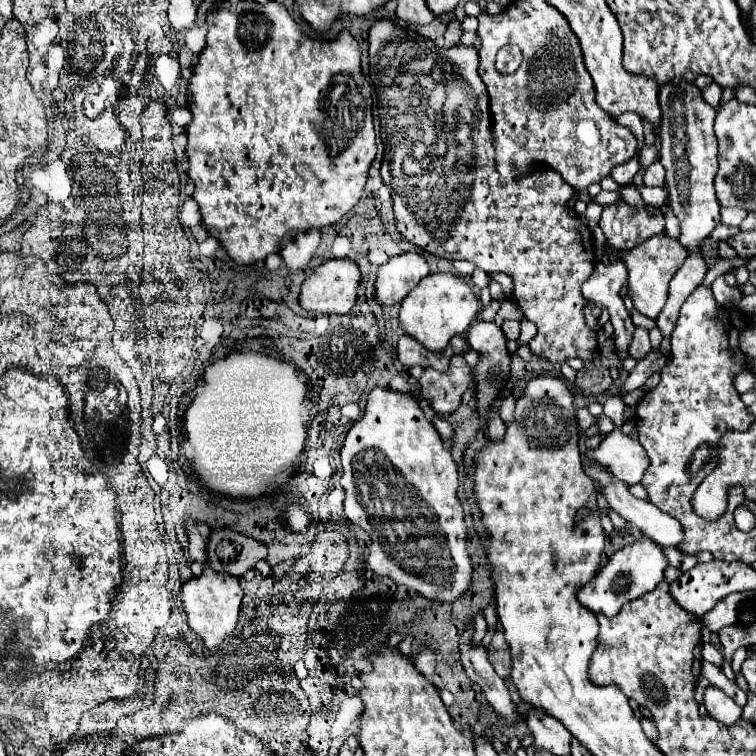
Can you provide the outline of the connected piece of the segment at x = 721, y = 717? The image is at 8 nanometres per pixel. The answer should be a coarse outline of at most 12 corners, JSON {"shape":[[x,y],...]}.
{"shape":[[704,689],[708,715],[722,725],[734,725],[742,715],[724,691]]}

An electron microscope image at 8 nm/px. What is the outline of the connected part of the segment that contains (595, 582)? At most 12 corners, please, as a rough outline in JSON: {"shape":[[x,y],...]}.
{"shape":[[654,541],[612,555],[578,591],[592,613],[614,617],[654,591],[668,561]]}

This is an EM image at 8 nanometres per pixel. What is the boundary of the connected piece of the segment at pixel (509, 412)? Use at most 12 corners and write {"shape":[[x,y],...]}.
{"shape":[[515,397],[502,400],[499,411],[506,423],[514,421]]}

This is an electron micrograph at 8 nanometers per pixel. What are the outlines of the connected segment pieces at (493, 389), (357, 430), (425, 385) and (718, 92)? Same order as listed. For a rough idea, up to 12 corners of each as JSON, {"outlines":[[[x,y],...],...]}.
{"outlines":[[[474,321],[466,341],[476,365],[478,411],[510,375],[506,337],[494,321]],[[372,389],[340,459],[372,571],[468,591],[458,467],[412,395]],[[452,361],[420,377],[422,397],[438,415],[454,413],[470,381],[470,367]],[[718,83],[702,91],[708,105],[718,107],[722,97],[722,87]]]}

